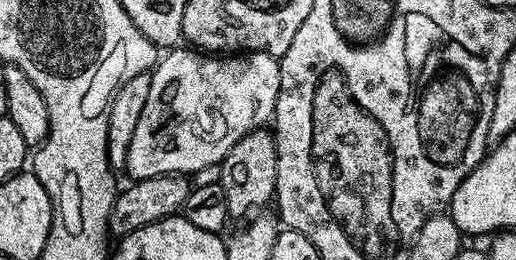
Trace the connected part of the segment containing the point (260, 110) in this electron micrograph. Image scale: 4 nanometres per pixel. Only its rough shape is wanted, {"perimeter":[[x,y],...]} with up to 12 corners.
{"perimeter":[[168,50],[125,171],[214,168],[275,114],[279,59]]}

